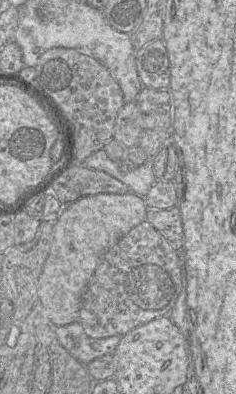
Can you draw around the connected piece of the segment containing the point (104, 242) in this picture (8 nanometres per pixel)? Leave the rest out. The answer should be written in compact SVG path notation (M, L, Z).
M129 191L124 194L90 195L63 206L54 223L51 249L38 280L38 298L47 318L54 326L66 326L78 321L82 297L104 254L133 227L146 219L145 198Z

